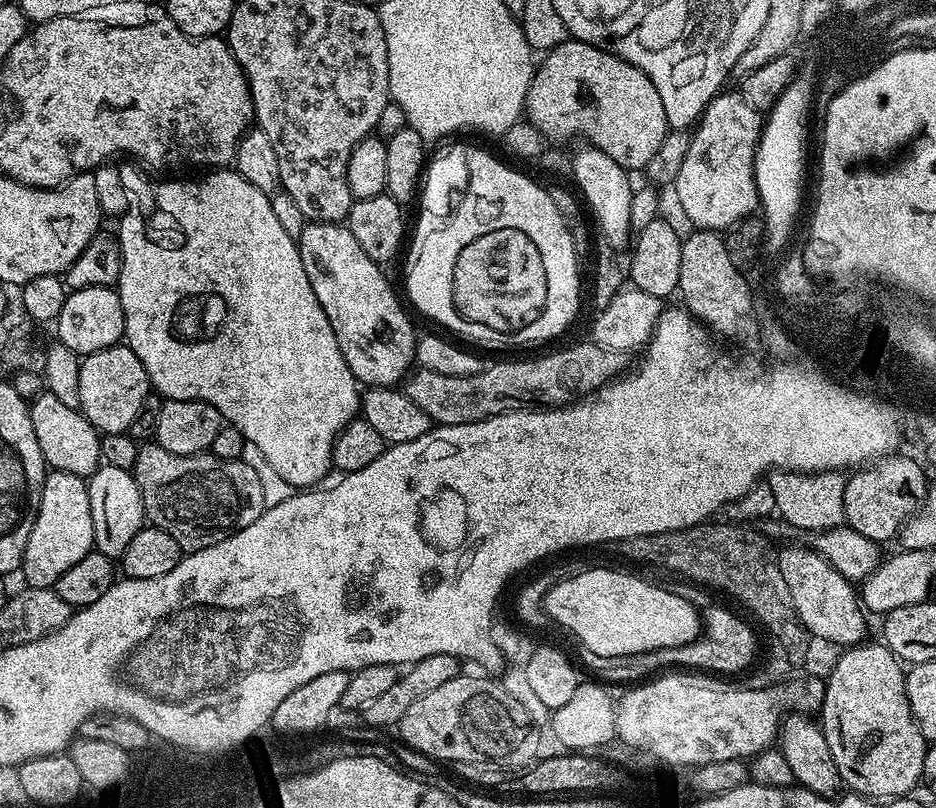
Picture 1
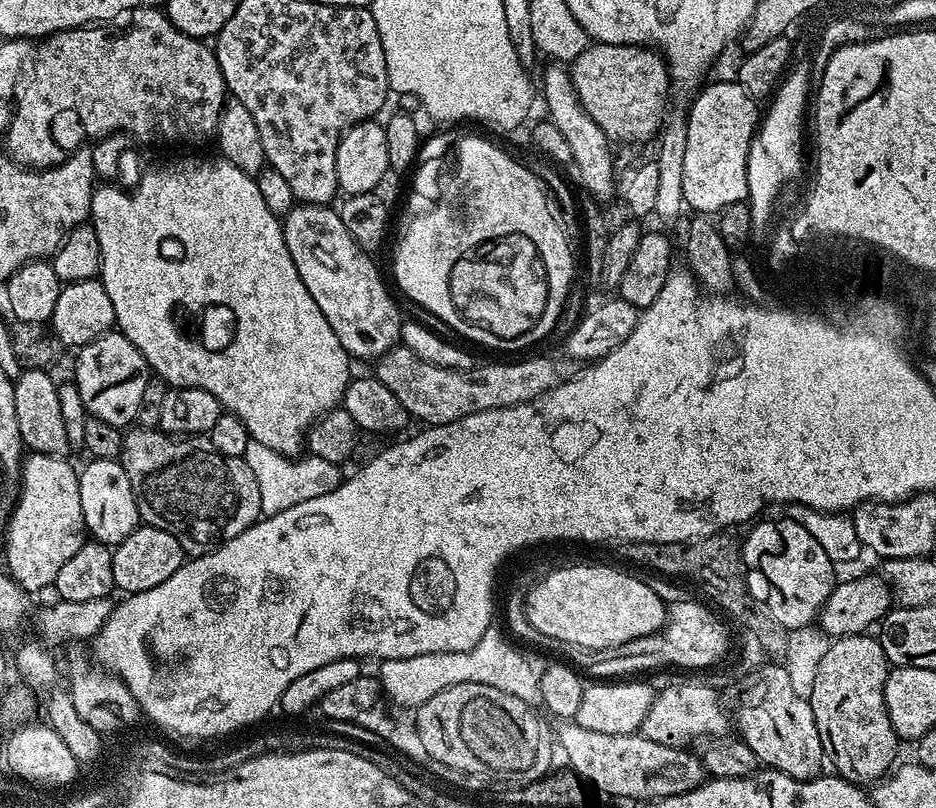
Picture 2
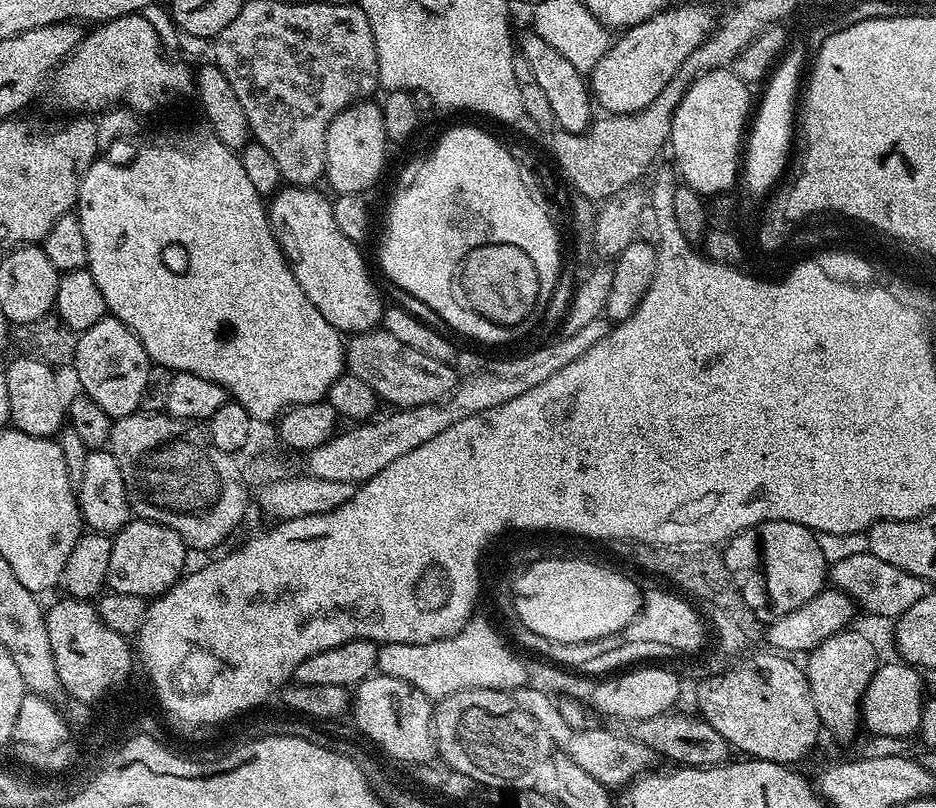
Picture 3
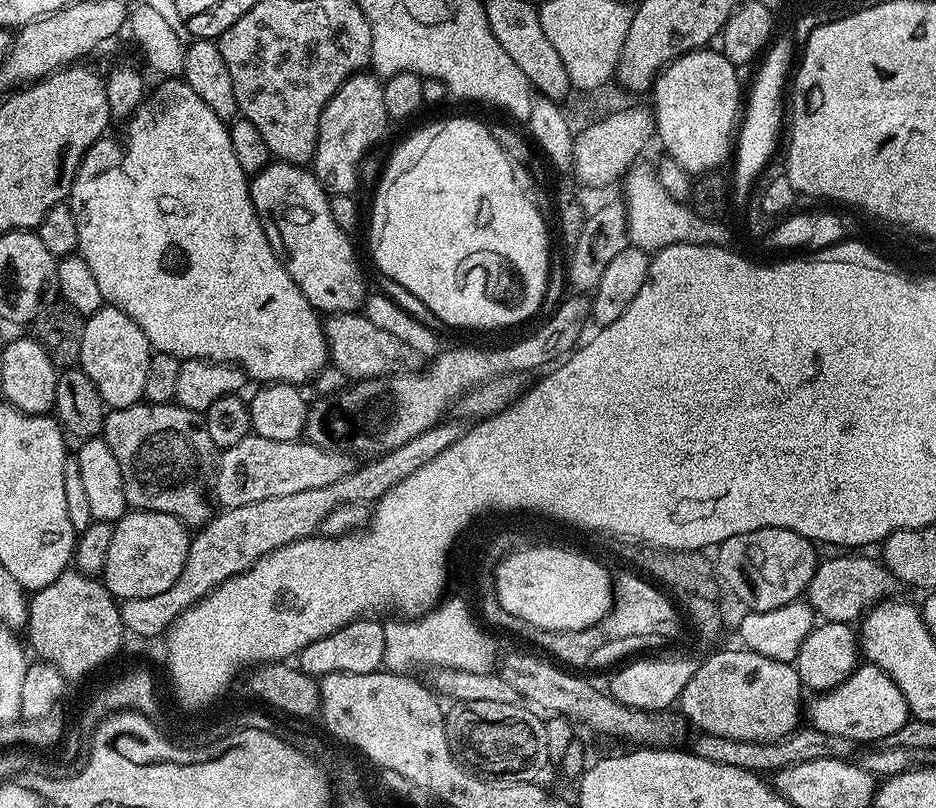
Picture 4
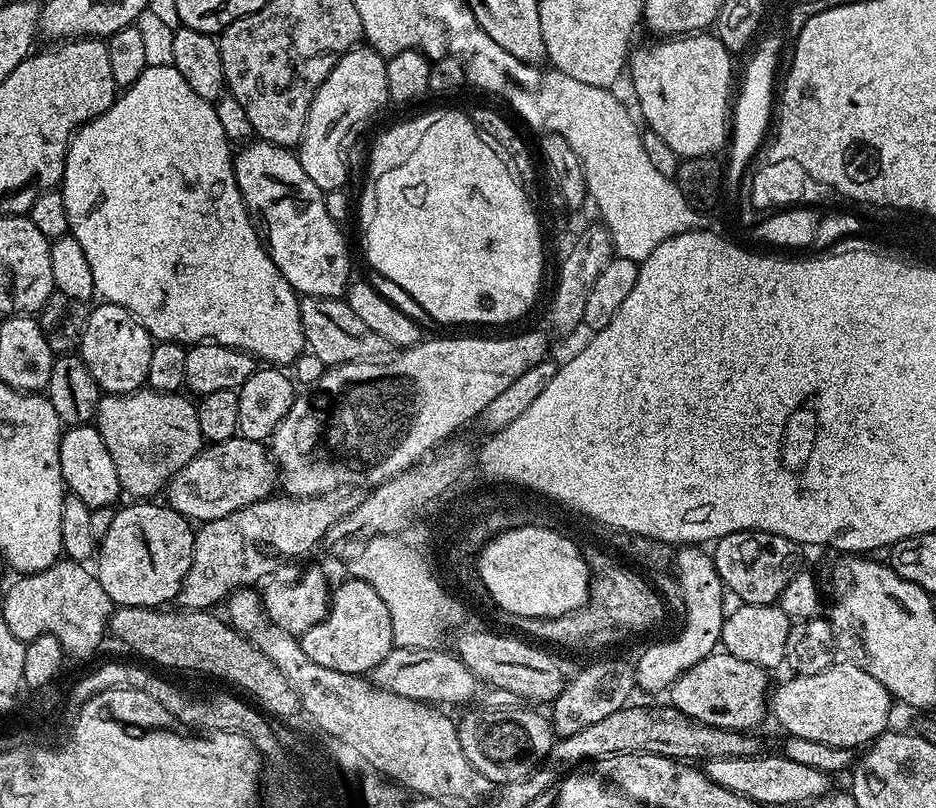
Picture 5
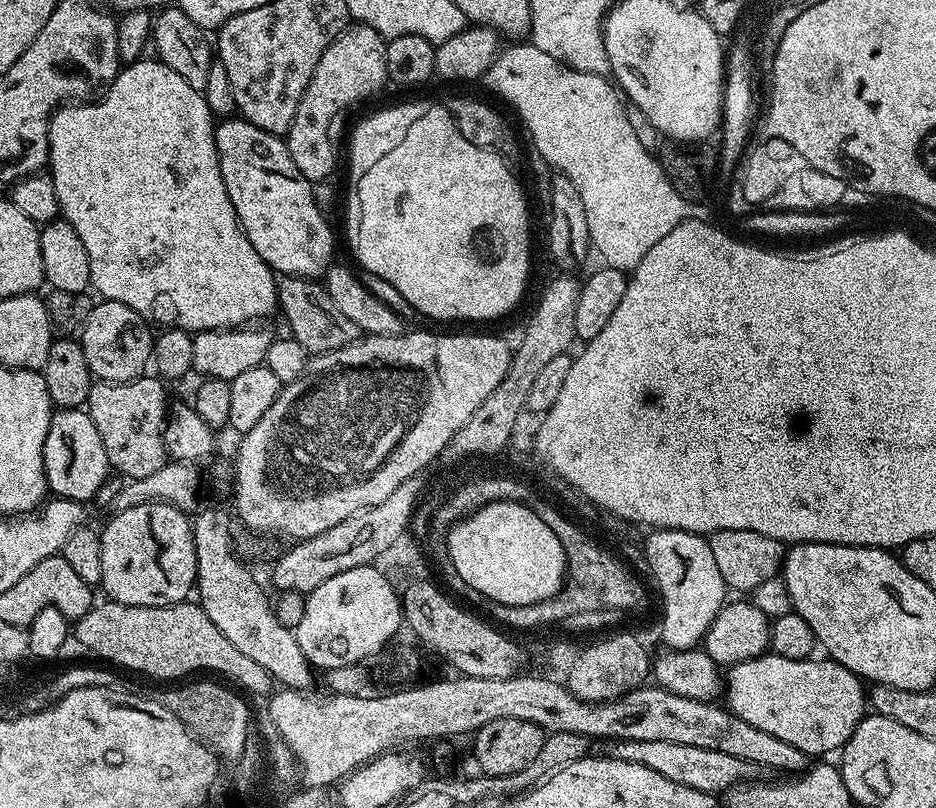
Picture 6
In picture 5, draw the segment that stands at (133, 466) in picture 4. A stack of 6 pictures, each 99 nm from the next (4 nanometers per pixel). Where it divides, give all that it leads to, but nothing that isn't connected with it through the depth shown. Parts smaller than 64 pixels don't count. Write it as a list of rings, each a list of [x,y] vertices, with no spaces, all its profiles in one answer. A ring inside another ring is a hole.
[[[122,392],[101,395],[94,426],[110,450],[118,482],[132,498],[156,498],[165,491],[173,476],[192,461],[206,441],[198,430],[196,404],[180,392]]]

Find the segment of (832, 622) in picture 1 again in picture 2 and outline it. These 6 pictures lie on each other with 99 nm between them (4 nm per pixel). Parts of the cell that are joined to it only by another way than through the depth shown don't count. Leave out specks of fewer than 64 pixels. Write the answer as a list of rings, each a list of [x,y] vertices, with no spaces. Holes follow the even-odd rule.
[[[790,518],[783,519],[761,519],[753,523],[747,529],[748,541],[743,541],[742,552],[747,559],[749,556],[760,563],[760,572],[768,583],[766,608],[771,617],[789,630],[806,628],[819,617],[822,606],[836,587],[838,568],[806,526]]]

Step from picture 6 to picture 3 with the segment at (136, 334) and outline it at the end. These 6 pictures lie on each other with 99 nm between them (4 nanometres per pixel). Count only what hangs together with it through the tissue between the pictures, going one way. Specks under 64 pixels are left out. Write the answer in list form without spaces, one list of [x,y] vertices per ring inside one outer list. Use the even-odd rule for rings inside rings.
[[[109,314],[94,322],[90,330],[77,335],[75,368],[79,391],[98,402],[108,416],[129,416],[140,408],[142,394],[148,385],[150,361],[142,342],[138,342],[135,334],[115,316]]]

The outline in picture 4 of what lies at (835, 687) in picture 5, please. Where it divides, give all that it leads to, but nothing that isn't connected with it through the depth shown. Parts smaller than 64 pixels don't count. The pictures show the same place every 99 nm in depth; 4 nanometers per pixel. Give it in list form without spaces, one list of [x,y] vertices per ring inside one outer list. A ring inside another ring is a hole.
[[[867,662],[856,667],[837,688],[829,688],[819,693],[812,704],[811,727],[822,730],[826,734],[838,734],[853,742],[887,741],[910,718],[906,698],[902,698],[900,689],[886,673],[876,664]]]

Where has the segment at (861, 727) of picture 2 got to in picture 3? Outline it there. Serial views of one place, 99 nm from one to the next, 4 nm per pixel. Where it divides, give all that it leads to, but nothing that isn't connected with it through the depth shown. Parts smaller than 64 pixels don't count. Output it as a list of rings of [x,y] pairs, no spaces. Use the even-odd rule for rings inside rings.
[[[845,630],[826,638],[806,656],[810,693],[823,731],[833,732],[838,739],[848,741],[857,735],[856,727],[861,727],[860,702],[878,667],[875,646],[862,633],[852,631]]]

